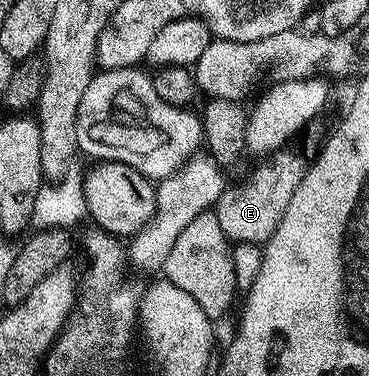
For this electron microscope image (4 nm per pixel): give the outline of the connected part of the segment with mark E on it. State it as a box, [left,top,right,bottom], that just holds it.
[213,151,305,246]

